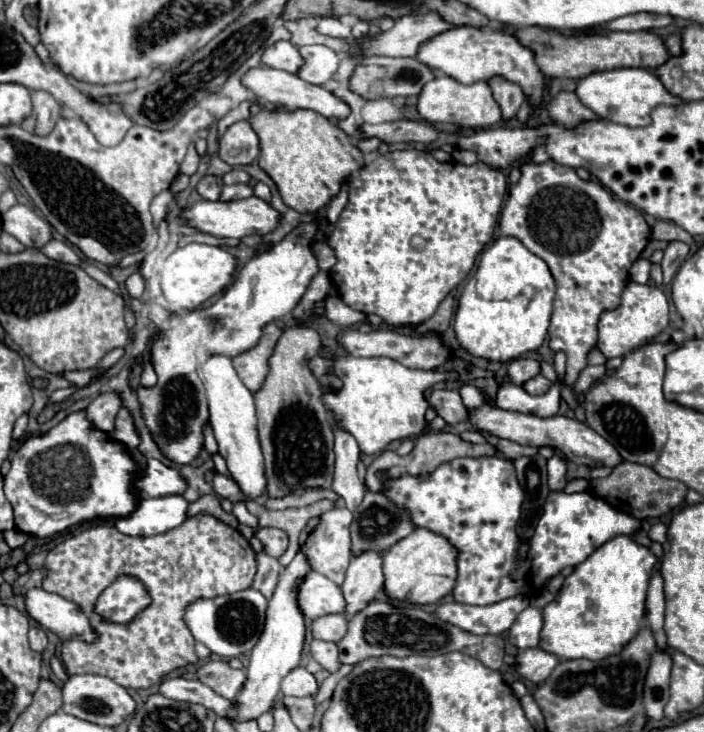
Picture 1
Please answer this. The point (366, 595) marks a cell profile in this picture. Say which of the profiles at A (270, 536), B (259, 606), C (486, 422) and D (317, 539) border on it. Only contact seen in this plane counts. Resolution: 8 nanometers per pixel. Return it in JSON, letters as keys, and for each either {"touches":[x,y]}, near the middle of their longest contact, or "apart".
{"A":"apart","B":"apart","C":"apart","D":{"touches":[346,571]}}

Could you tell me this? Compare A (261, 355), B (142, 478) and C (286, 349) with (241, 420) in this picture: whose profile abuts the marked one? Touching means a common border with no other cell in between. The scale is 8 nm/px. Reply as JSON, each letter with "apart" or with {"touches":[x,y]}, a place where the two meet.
{"A":{"touches":[240,378]},"B":"apart","C":{"touches":[260,443]}}

